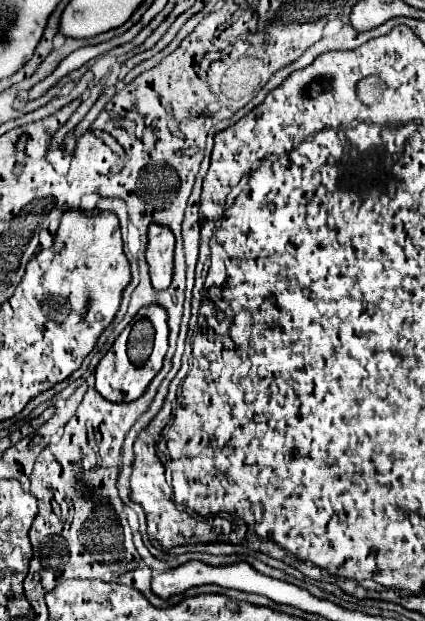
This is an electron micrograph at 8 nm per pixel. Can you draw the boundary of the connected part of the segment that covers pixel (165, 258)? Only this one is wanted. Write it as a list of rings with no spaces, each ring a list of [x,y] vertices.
[[[151,225],[149,227],[149,243],[147,243],[145,259],[147,259],[147,265],[149,265],[151,285],[157,291],[163,291],[171,285],[173,249],[175,249],[173,233],[167,227]]]

